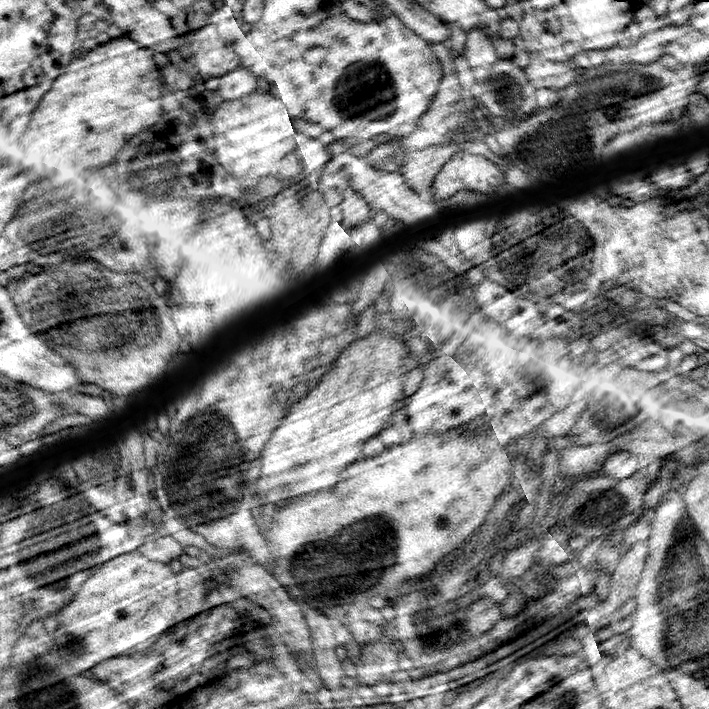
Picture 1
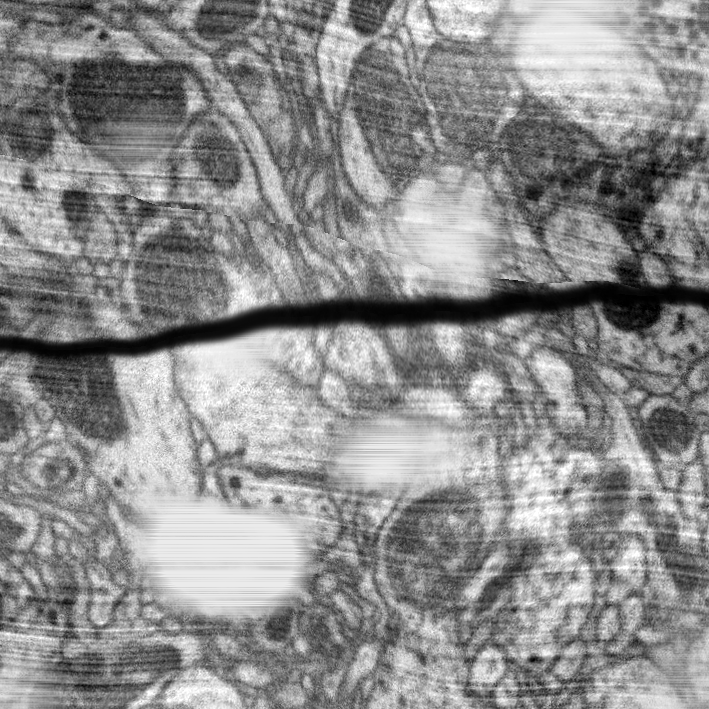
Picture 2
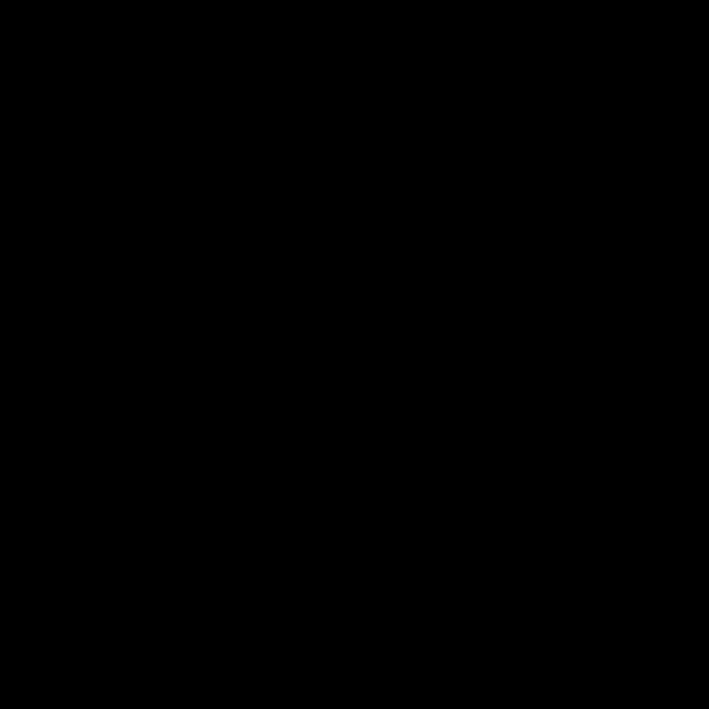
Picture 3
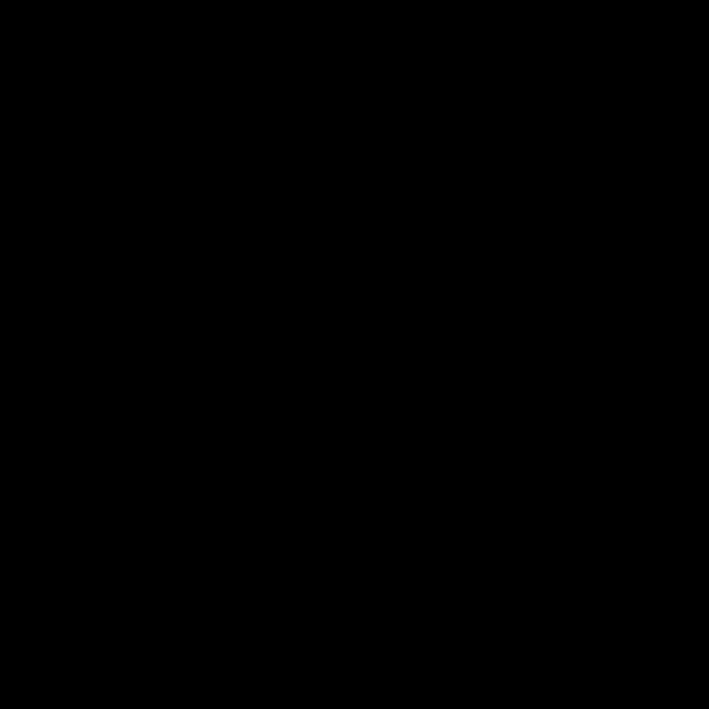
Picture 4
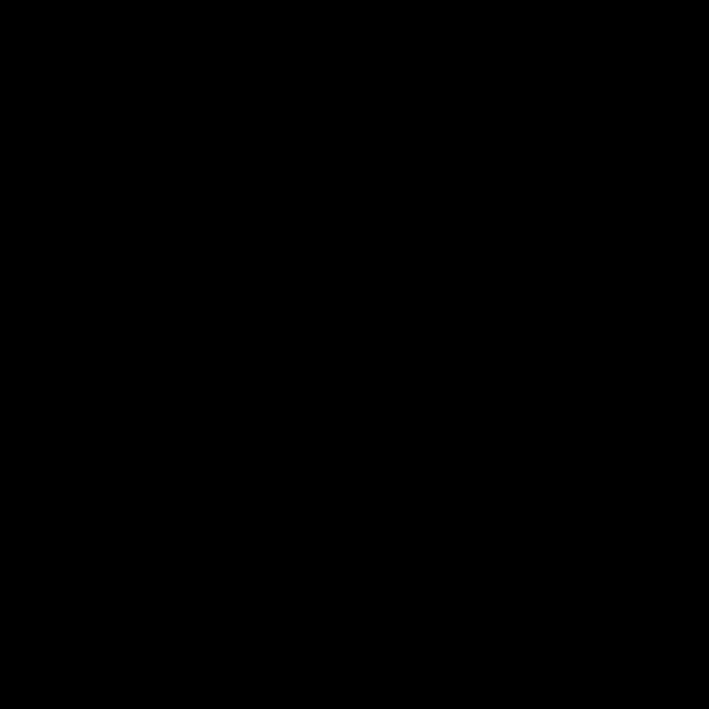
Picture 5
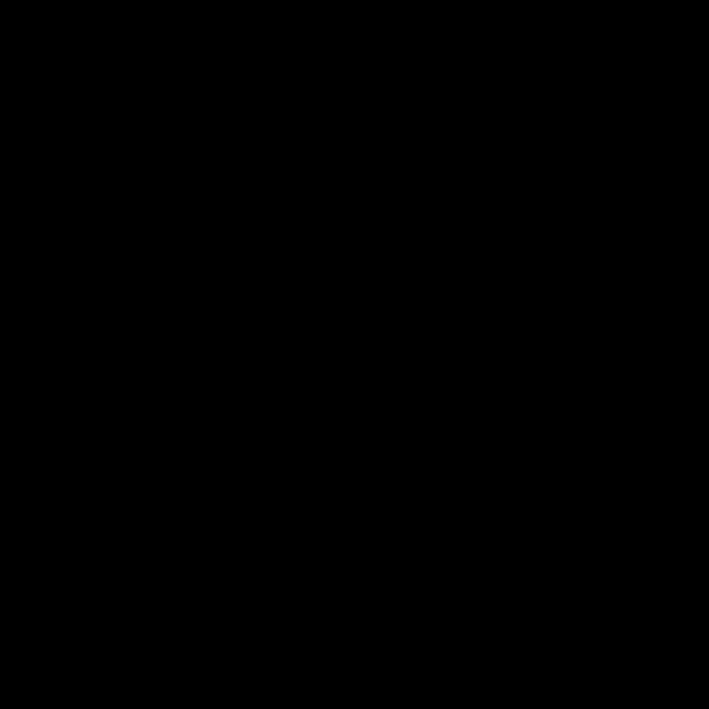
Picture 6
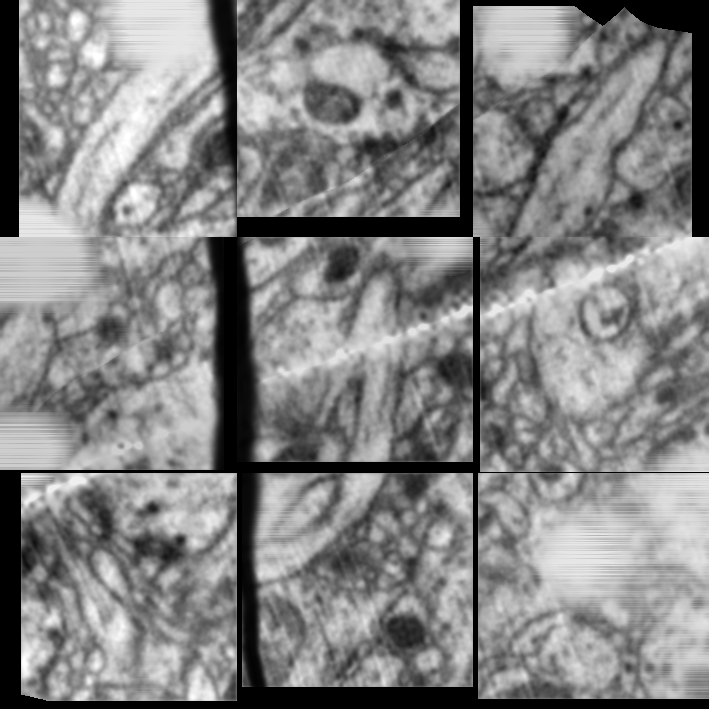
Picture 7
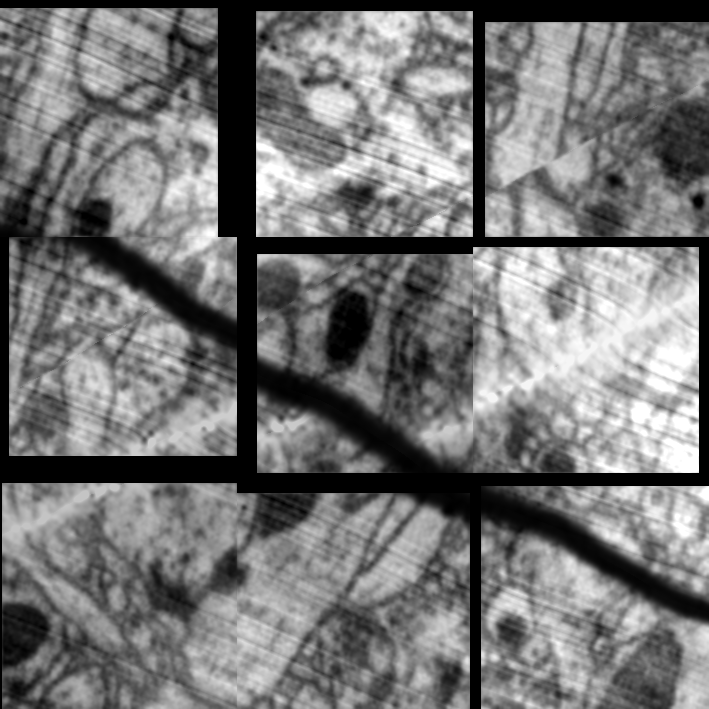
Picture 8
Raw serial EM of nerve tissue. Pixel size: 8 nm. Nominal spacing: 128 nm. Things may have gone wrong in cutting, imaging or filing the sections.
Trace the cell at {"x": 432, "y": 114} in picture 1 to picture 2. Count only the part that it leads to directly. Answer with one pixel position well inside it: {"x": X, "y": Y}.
{"x": 655, "y": 383}

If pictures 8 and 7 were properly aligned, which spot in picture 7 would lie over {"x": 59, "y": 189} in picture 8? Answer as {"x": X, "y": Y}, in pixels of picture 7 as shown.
{"x": 209, "y": 102}

